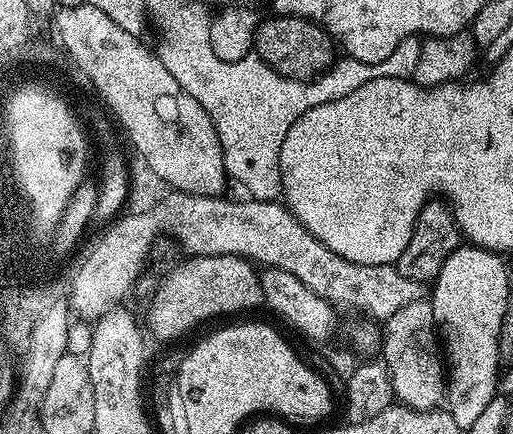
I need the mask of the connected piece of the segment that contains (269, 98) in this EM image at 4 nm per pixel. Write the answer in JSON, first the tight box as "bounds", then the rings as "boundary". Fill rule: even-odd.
{"bounds":[199,37,421,200],"boundary":[[[418,37],[406,38],[381,60],[381,64],[370,66],[361,64],[361,60],[353,60],[346,56],[336,57],[326,74],[310,82],[299,82],[295,78],[286,78],[278,74],[269,64],[265,64],[252,52],[246,58],[237,60],[239,66],[239,86],[229,86],[225,94],[219,98],[209,98],[207,94],[199,94],[201,108],[213,120],[213,128],[219,137],[223,149],[223,163],[228,175],[235,178],[248,190],[255,200],[267,200],[276,193],[281,179],[277,173],[281,144],[293,128],[293,124],[309,108],[319,104],[341,100],[341,96],[349,96],[357,88],[374,78],[410,79],[417,68],[417,60],[421,56],[421,42]]]}

